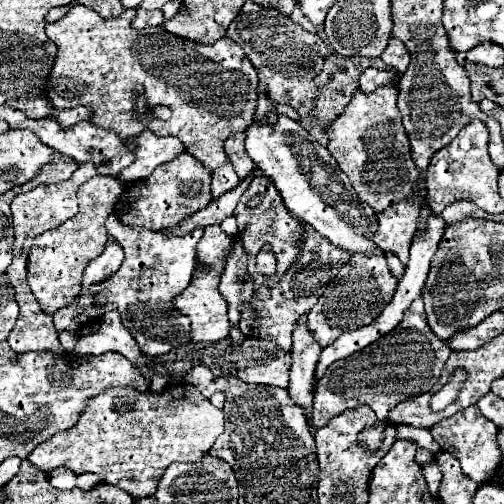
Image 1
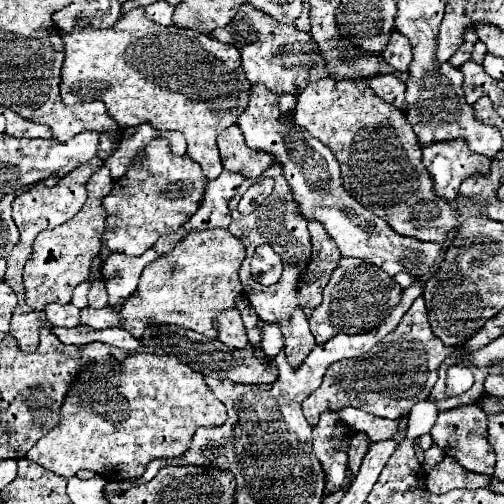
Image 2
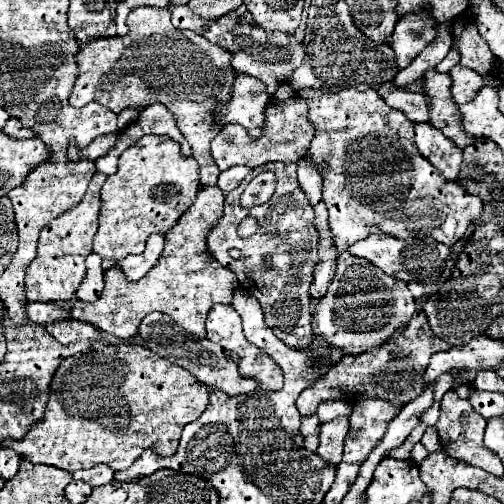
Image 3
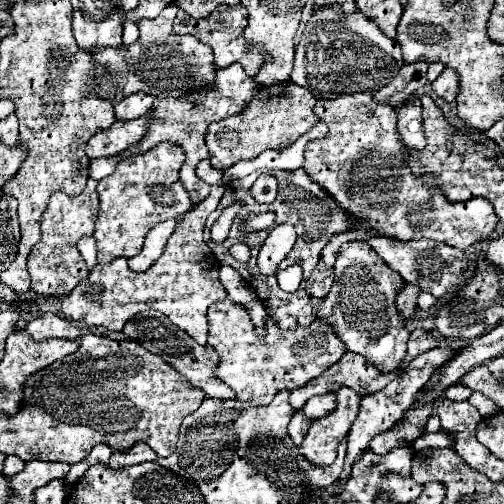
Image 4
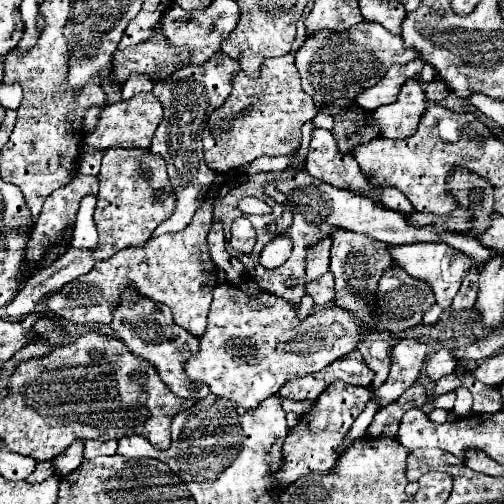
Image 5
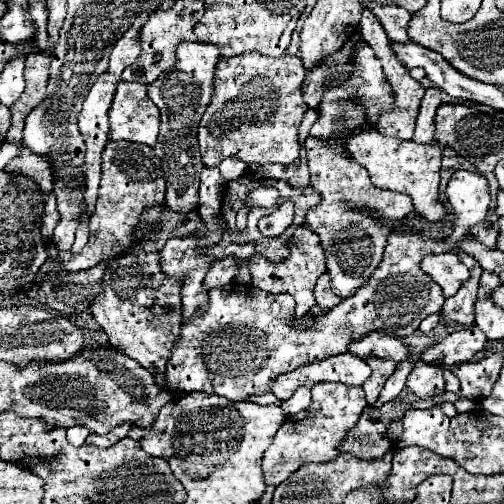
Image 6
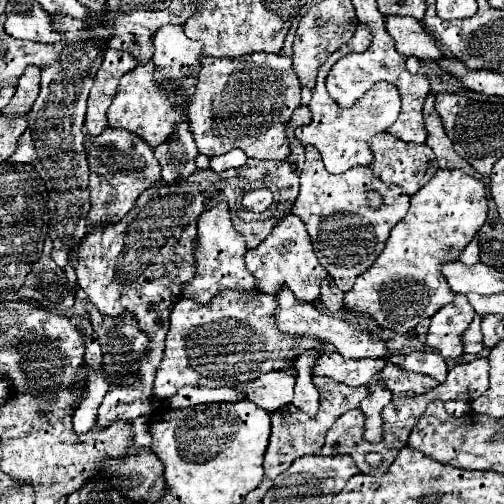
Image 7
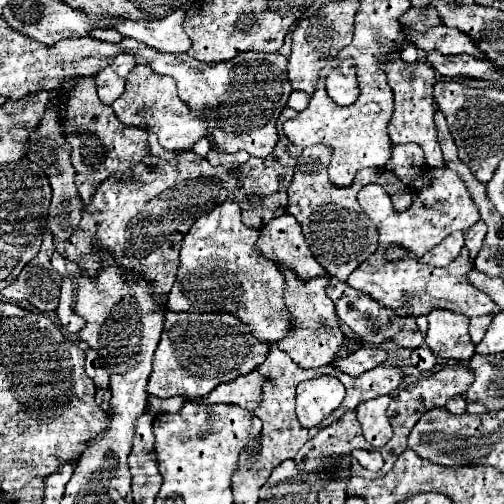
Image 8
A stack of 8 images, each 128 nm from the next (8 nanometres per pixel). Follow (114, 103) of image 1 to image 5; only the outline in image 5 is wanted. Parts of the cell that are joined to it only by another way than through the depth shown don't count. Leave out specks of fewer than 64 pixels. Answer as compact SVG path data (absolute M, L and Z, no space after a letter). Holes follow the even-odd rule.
M158 22L152 36L136 46L112 54L112 78L124 84L132 74L146 74L152 82L166 82L176 70L188 66L188 48L172 48Z

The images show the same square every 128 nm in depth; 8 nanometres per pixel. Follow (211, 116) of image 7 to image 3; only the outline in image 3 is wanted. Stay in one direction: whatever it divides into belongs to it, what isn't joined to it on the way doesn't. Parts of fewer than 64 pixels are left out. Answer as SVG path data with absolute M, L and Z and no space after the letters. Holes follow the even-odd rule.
M292 96L286 102L278 102L274 100L274 106L268 104L266 108L266 124L264 130L266 134L258 140L252 140L248 136L248 132L238 126L238 124L226 124L214 140L212 140L212 156L218 164L220 170L228 170L230 166L242 164L248 168L258 168L264 166L268 162L298 162L300 156L304 156L304 152L308 150L308 144L312 142L314 136L314 126L308 122L308 102L302 100L300 96Z

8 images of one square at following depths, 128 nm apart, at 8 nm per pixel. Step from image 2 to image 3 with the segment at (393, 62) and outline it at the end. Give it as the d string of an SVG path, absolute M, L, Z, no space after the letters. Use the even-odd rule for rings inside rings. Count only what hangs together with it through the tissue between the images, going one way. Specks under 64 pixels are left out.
M422 10L420 16L410 14L398 20L390 46L396 54L398 68L406 68L422 48L436 38L436 22L432 20L430 12Z

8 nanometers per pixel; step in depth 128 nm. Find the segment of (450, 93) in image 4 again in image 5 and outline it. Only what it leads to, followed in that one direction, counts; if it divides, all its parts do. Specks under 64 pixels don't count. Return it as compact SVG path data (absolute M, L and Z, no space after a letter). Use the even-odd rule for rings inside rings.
M434 80L426 88L426 102L442 102L448 96L448 86L442 80Z

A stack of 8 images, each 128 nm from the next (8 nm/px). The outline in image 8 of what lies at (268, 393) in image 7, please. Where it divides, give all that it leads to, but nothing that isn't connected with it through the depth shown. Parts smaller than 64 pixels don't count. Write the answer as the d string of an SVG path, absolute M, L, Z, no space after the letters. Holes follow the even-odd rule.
M254 370L246 376L232 380L232 382L216 386L216 390L210 392L208 398L204 398L204 402L206 404L218 404L218 402L238 404L244 410L254 412L262 400L262 386L264 386L264 376L260 376Z

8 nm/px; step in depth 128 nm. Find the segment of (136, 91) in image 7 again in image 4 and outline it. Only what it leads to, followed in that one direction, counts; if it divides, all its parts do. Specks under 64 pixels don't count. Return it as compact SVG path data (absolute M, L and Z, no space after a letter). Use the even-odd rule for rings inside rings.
M150 114L138 118L138 120L128 120L128 122L114 122L112 128L102 130L94 134L88 144L86 144L86 156L90 160L102 158L102 156L116 156L128 146L136 144L142 140L144 132L150 126Z

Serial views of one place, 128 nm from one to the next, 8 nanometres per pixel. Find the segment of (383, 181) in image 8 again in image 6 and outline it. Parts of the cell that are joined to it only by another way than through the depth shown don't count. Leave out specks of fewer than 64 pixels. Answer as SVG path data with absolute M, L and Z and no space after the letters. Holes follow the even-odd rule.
M308 136L304 142L304 148L308 152L308 168L310 168L310 184L322 194L320 206L312 208L306 216L306 224L312 232L320 236L320 242L326 250L326 266L328 274L332 278L332 292L340 296L342 300L348 296L354 296L358 288L370 280L376 266L382 262L386 238L392 232L390 226L384 222L376 222L372 216L360 214L352 206L368 206L370 210L376 210L382 220L386 222L398 222L400 218L406 218L408 212L414 210L410 196L376 188L366 168L356 164L346 152L340 154L340 148L332 150L332 144L320 144L316 136Z

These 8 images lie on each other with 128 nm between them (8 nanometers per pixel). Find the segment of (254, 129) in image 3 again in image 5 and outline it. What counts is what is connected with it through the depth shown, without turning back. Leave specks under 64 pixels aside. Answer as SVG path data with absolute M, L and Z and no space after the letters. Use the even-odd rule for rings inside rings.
M222 52L210 58L206 64L200 66L186 66L178 70L166 84L154 84L152 94L162 102L164 106L164 118L158 124L152 146L148 148L152 154L164 156L168 164L168 176L174 186L174 192L178 196L178 204L174 214L162 222L154 236L168 234L168 232L180 232L184 230L196 208L206 200L206 194L214 182L214 172L204 162L204 150L200 144L200 136L204 132L208 116L224 104L224 100L232 92L232 76L240 70L238 60L230 60L230 56L224 56Z

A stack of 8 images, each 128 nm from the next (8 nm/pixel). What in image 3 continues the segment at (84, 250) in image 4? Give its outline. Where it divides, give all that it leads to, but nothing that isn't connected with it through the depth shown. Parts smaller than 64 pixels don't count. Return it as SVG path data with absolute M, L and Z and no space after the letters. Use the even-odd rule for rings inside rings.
M96 254L86 256L86 276L76 292L78 300L94 302L100 298L100 292L104 290L104 270L102 270L100 262L102 262L102 258Z

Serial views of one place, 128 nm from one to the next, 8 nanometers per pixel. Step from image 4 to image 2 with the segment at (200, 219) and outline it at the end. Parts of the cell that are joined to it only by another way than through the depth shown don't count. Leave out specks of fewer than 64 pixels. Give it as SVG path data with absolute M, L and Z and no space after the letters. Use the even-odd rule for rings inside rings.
M212 228L202 232L190 232L170 254L158 258L144 268L136 294L124 300L120 312L112 308L84 308L80 312L80 322L102 330L108 326L120 326L142 338L146 324L178 324L188 330L200 332L208 338L216 338L214 320L222 310L234 308L234 300L242 294L242 284L238 278L240 264L244 260L244 246L228 230Z

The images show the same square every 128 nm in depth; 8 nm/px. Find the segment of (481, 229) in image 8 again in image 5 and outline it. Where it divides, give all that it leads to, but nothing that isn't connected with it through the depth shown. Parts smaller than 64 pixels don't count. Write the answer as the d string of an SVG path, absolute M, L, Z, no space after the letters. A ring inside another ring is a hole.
M472 268L460 286L458 296L452 302L454 310L466 310L466 308L474 306L474 302L476 302L476 280L478 280L478 270Z

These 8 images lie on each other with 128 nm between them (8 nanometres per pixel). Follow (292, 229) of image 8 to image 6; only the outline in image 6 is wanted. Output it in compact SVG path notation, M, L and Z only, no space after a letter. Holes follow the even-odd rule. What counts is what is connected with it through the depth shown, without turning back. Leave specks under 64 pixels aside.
M298 228L294 238L290 240L290 248L292 254L288 260L280 262L280 264L272 264L262 256L252 256L248 260L250 272L252 272L252 286L260 288L264 292L272 292L272 294L292 294L296 300L296 316L306 316L312 308L314 308L314 284L318 280L320 274L326 272L326 256L324 256L324 248L320 244L320 240L316 238L316 234L310 232L310 228Z

